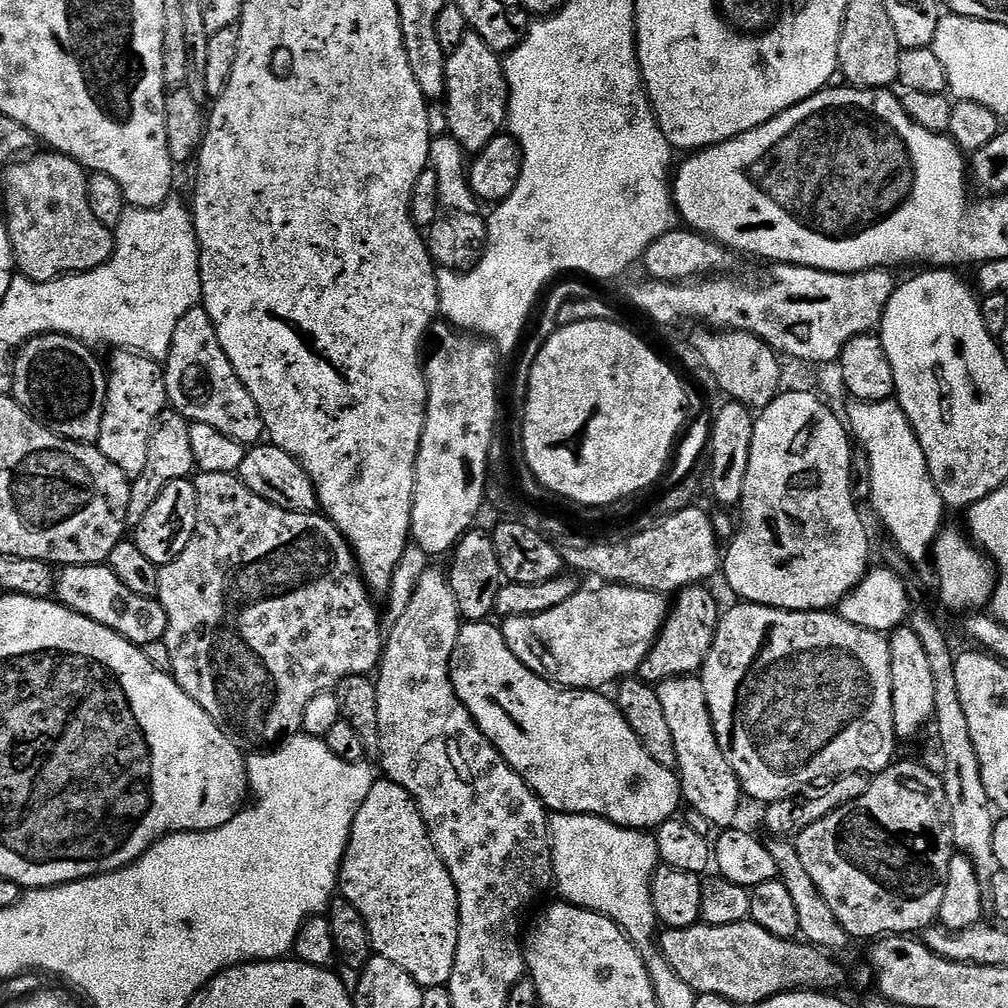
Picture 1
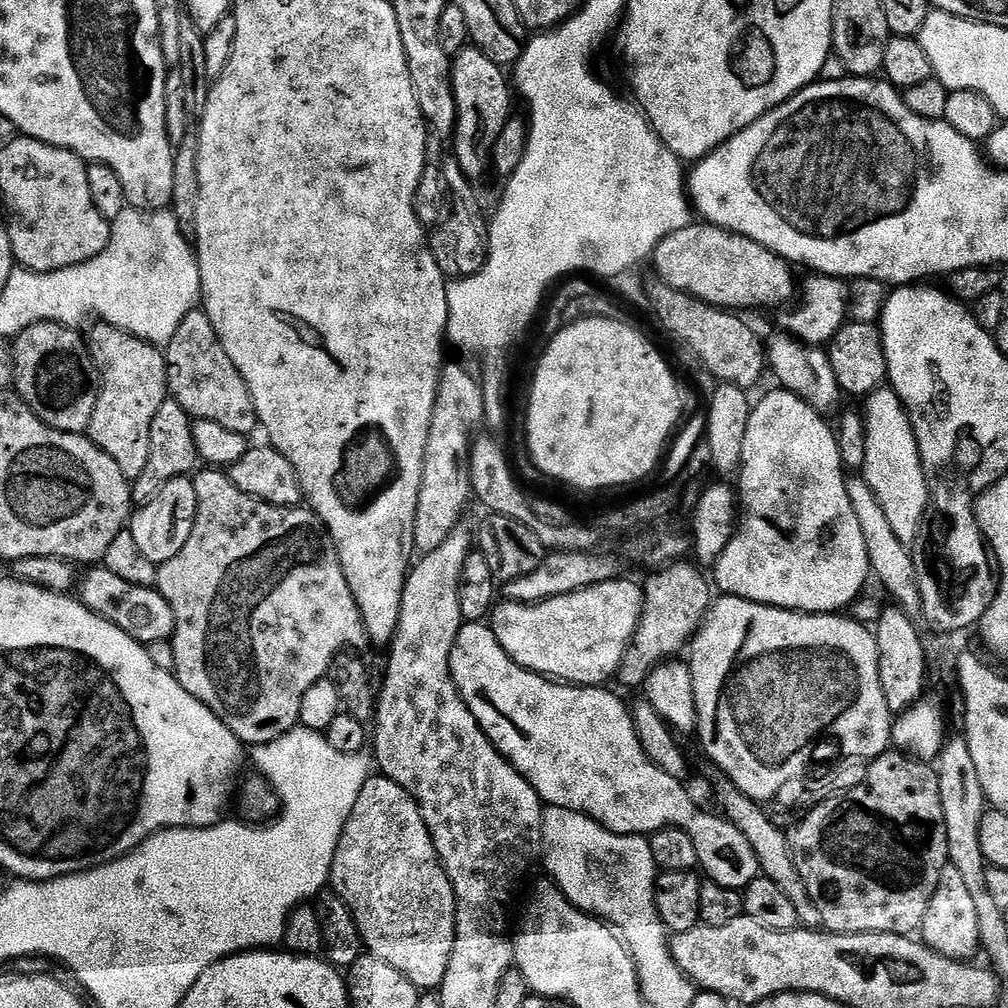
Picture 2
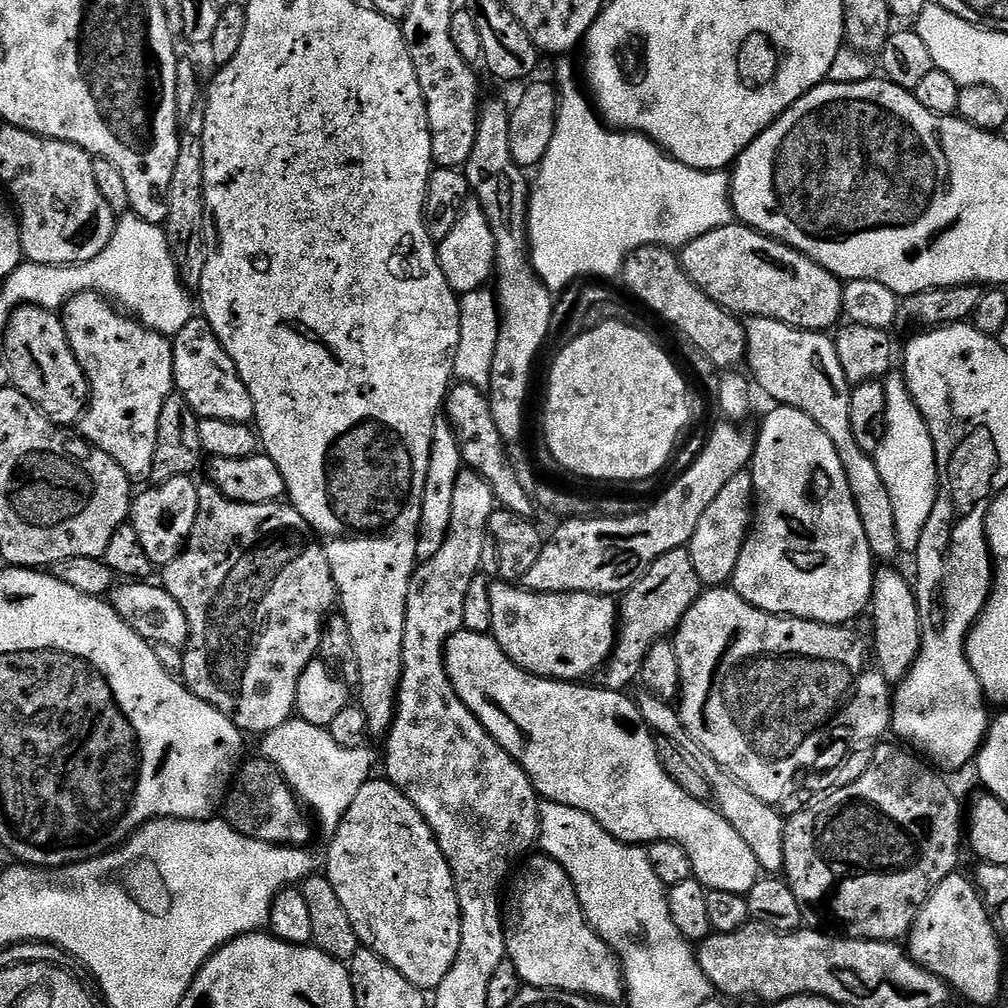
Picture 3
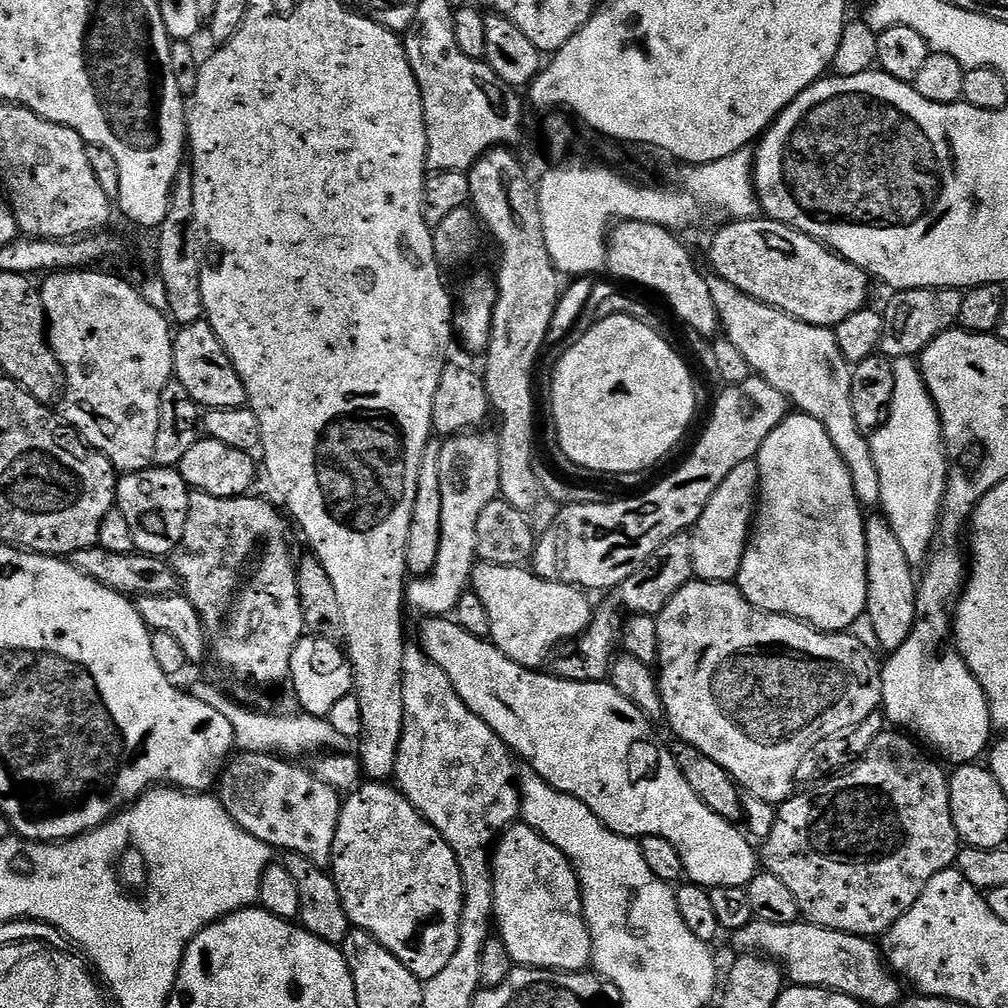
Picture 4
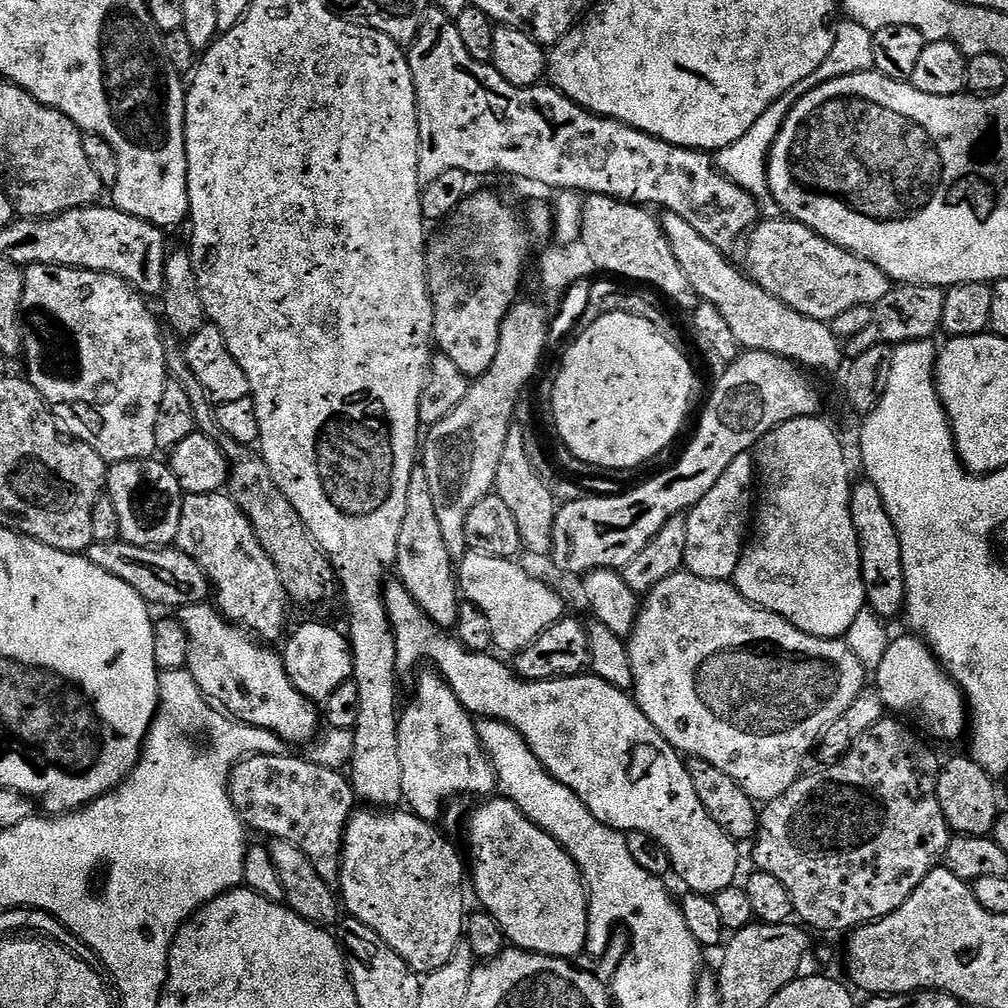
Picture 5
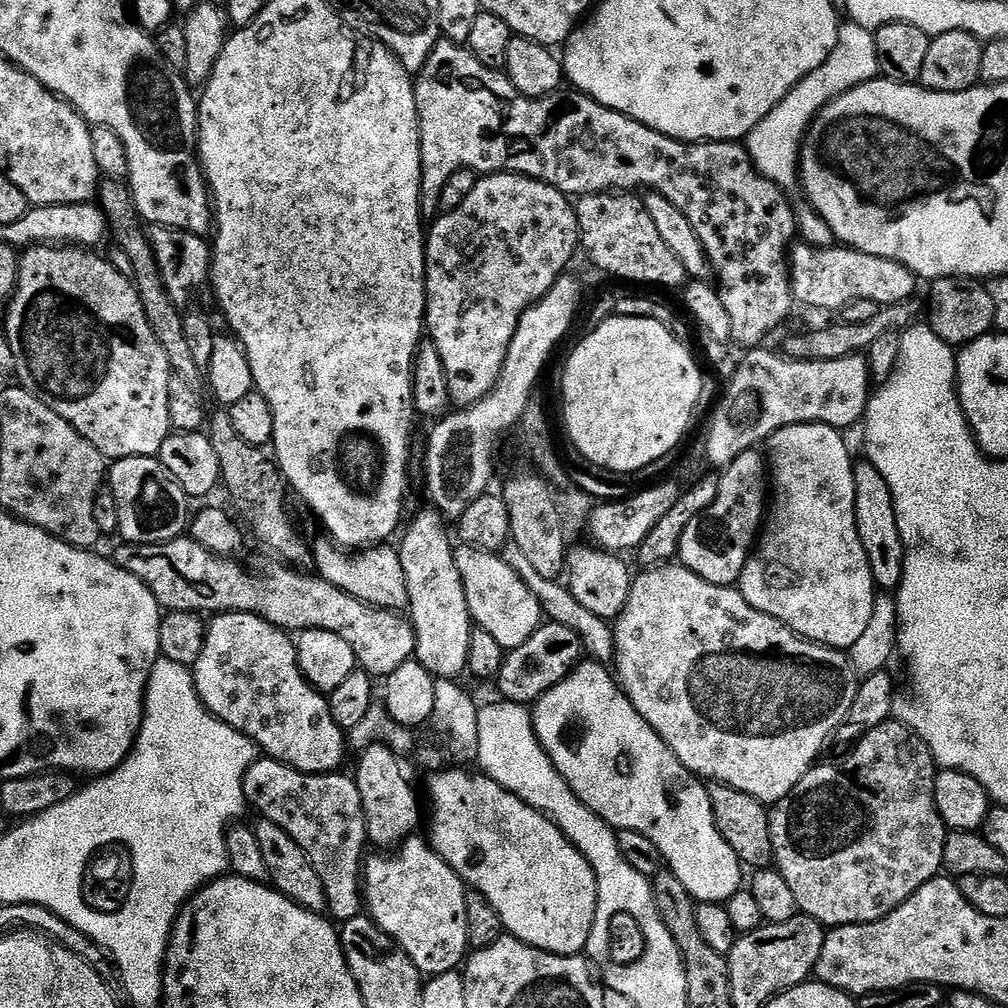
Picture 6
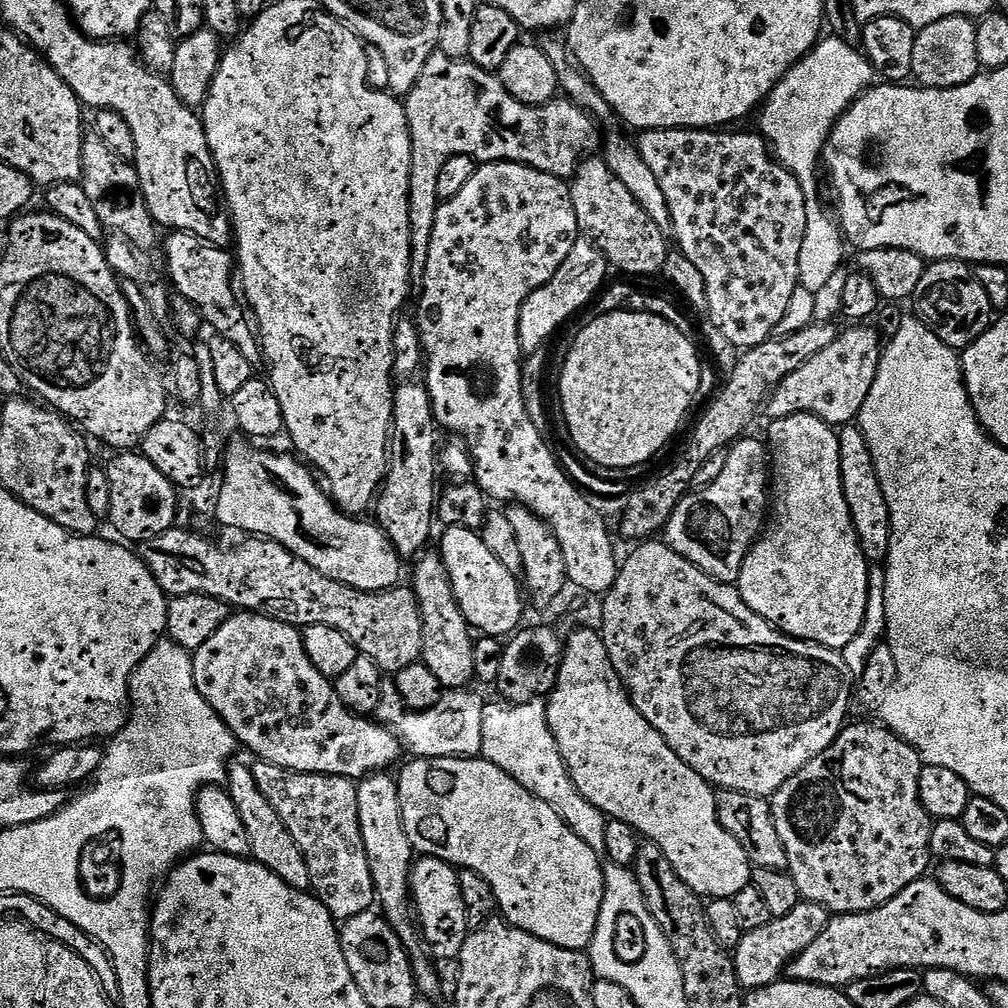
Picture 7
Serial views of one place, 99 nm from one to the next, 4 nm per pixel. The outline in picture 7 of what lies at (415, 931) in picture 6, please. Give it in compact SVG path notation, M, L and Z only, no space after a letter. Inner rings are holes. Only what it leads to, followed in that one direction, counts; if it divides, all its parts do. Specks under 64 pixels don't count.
M433 856L417 859L412 869L412 902L419 931L431 955L437 961L455 961L470 931L466 902L462 902L460 872Z

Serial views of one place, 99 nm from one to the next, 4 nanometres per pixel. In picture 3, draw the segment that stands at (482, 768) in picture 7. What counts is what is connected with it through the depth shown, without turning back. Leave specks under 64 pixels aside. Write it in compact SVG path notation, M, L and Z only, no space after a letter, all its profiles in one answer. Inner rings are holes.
M543 854L533 855L520 870L512 888L512 905L506 908L506 956L514 962L521 981L534 988L557 988L601 1002L621 999L625 991L620 961L588 925L570 874Z

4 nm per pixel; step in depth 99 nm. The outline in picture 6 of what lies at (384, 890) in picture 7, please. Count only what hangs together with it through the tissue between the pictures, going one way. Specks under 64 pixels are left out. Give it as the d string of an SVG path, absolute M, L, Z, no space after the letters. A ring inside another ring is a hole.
M373 742L371 745L369 745L368 748L365 748L363 751L359 753L358 758L360 758L360 765L357 766L356 772L354 771L354 779L356 781L356 785L358 786L358 794L362 794L362 806L364 807L364 821L366 822L366 830L368 831L368 838L369 841L374 845L377 844L377 849L380 850L392 850L395 849L397 846L404 843L405 840L408 839L409 836L413 835L417 831L416 828L420 824L420 804L418 801L416 801L416 792L414 789L412 789L412 784L410 781L407 780L406 777L404 777L404 768L402 765L400 765L400 762L402 762L401 757L399 755L396 755L395 752L392 752L391 749L388 748L387 745L384 743L379 742Z

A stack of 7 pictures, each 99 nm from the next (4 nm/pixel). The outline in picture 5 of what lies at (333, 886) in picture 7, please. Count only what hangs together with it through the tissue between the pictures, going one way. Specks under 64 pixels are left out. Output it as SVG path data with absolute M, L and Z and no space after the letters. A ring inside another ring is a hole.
M285 754L283 756L252 756L233 767L232 779L228 782L228 792L232 796L232 801L236 807L236 813L240 815L240 819L244 821L249 829L257 828L262 835L268 836L267 838L271 838L272 840L285 840L294 846L298 846L298 850L302 850L302 854L306 854L306 858L310 858L314 870L318 870L319 876L322 877L322 882L333 886L339 885L340 863L342 862L342 854L344 853L344 835L348 830L348 823L352 821L352 817L358 808L356 791L352 789L351 779L349 779L343 771L327 768L308 758L307 760L299 760L298 757L291 756L291 754Z

